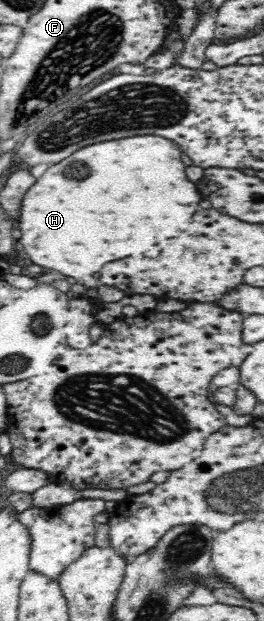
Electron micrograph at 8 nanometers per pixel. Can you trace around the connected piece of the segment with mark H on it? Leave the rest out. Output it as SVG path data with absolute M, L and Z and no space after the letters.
M158 135L86 146L50 166L24 194L20 244L34 264L72 276L78 284L92 288L98 282L92 274L106 262L134 256L150 242L166 240L178 232L174 226L182 218L198 210L202 196L184 170L178 146Z

